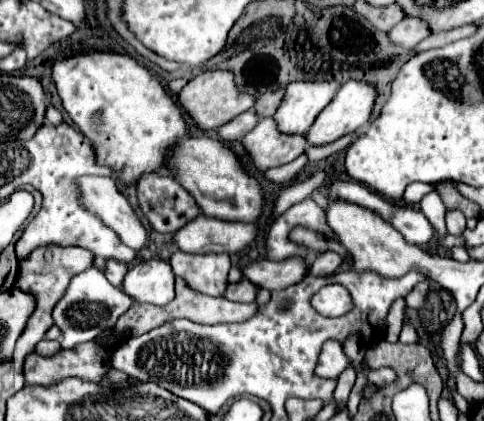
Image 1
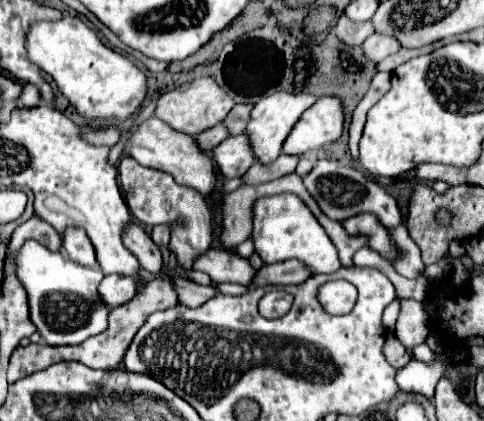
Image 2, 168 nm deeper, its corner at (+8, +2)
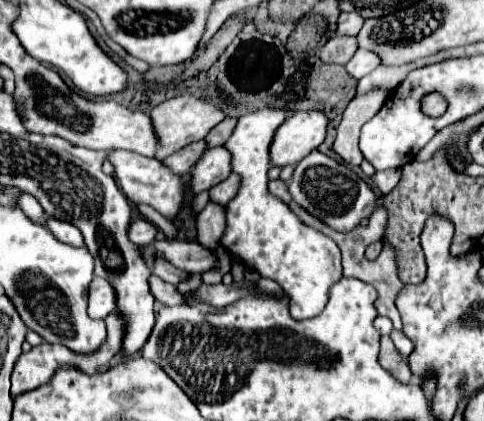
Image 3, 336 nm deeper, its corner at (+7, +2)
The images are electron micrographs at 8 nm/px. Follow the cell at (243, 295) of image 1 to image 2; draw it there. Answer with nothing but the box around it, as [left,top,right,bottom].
[174,276,218,308]

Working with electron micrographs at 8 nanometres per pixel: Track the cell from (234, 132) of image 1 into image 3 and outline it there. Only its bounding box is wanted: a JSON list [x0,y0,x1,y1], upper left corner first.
[163,140,205,176]

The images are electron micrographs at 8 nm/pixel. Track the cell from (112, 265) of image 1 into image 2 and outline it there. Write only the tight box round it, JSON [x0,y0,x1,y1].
[62,228,98,268]

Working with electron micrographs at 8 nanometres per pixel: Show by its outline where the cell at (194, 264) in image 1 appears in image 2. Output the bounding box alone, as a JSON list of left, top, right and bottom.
[118,156,214,272]

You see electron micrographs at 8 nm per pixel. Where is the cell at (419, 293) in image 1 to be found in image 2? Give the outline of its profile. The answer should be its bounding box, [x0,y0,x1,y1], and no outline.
[382,300,400,332]

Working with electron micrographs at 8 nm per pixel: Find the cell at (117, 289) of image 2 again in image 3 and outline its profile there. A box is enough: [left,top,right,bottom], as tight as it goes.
[87,278,113,320]

